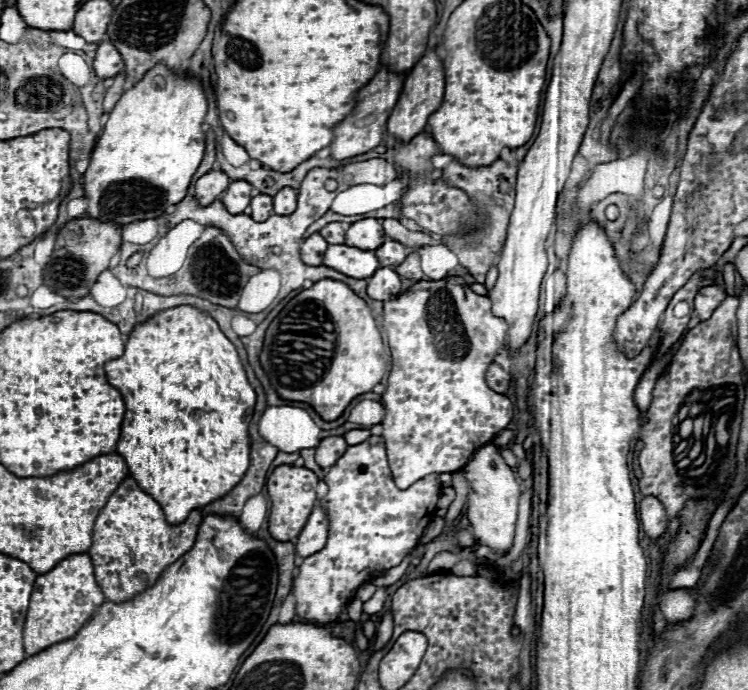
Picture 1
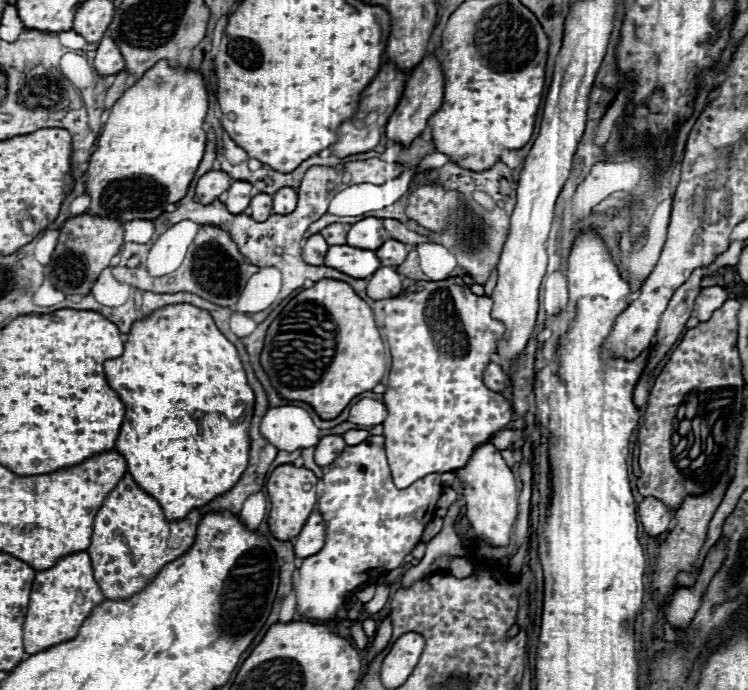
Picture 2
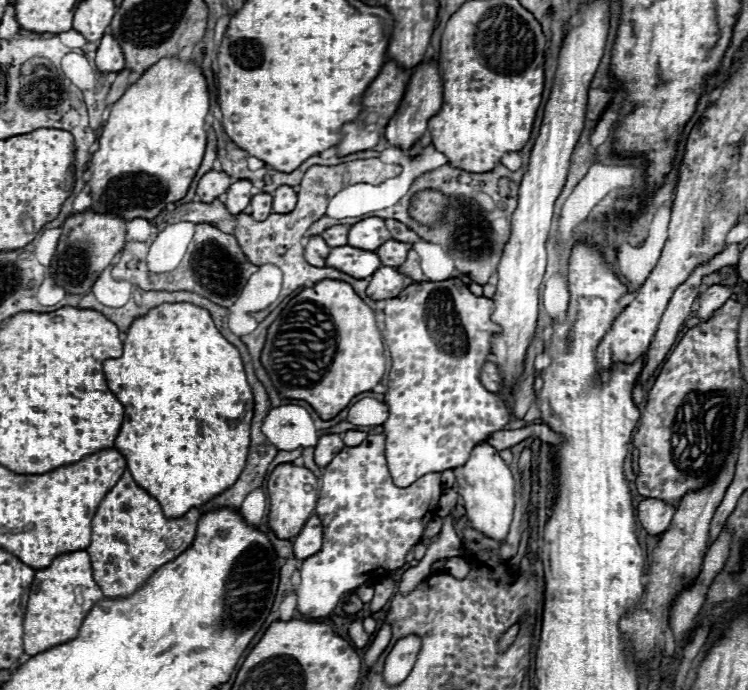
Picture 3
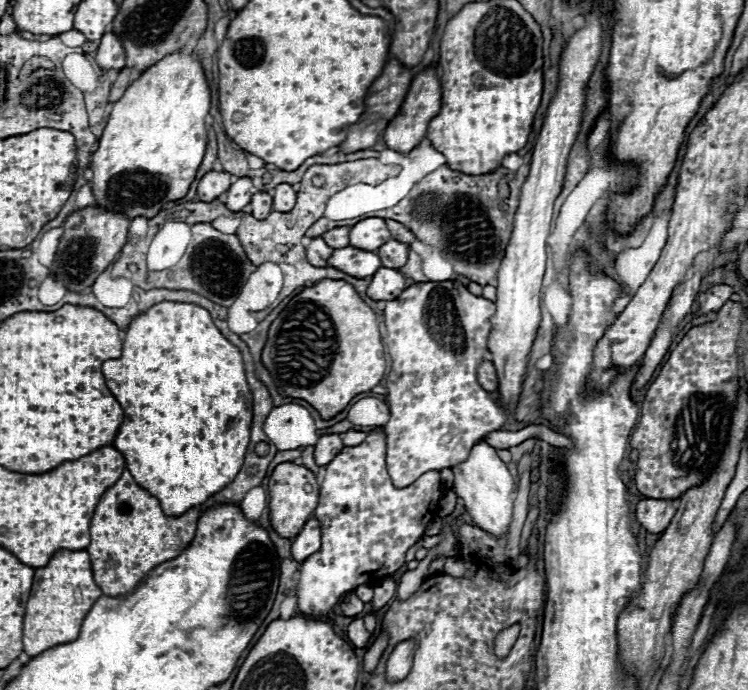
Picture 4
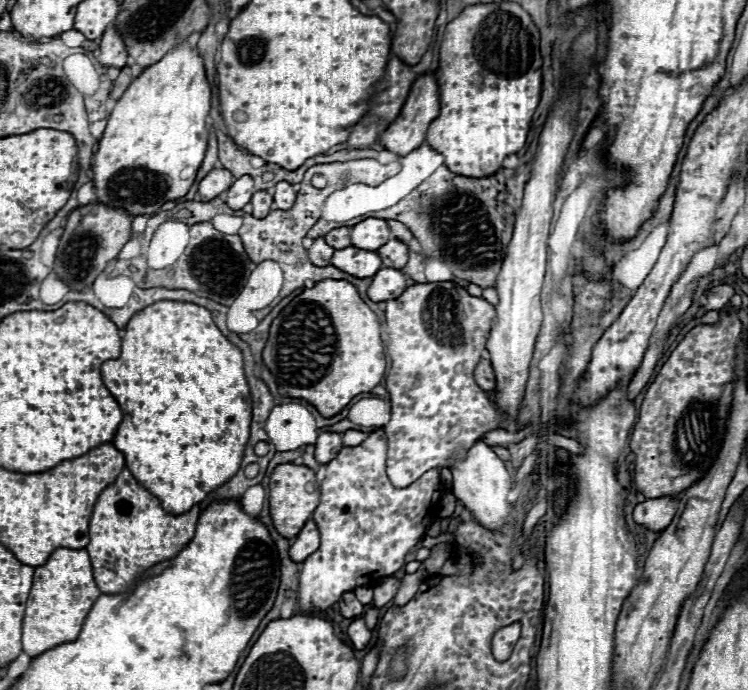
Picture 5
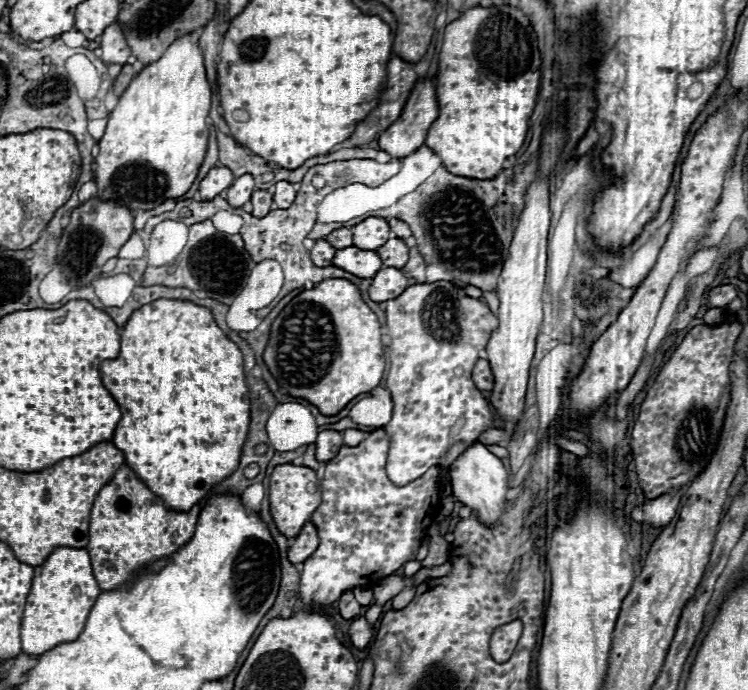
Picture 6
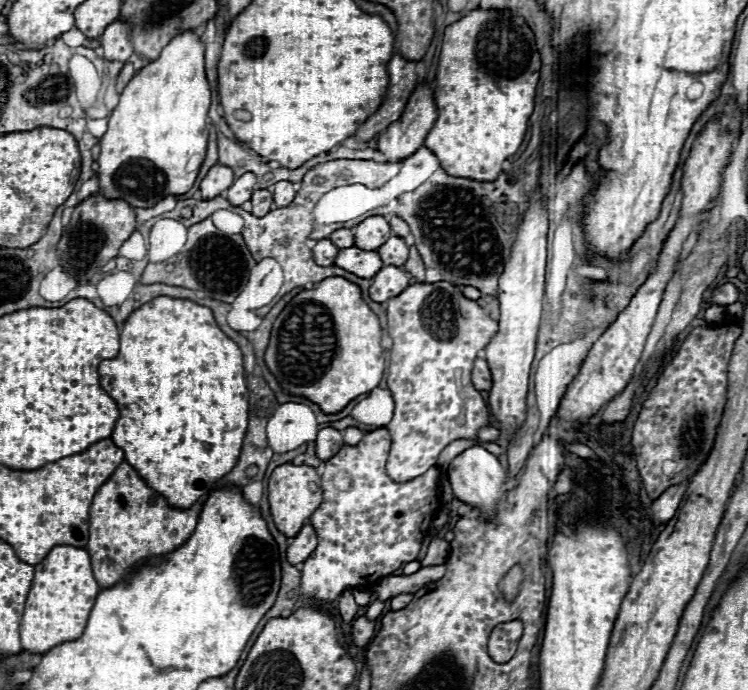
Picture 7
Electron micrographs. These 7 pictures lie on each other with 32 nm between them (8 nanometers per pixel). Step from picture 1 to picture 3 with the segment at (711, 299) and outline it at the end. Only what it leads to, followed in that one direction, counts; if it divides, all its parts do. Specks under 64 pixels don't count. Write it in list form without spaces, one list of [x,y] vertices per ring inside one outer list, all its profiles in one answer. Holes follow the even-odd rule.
[[[710,286],[698,296],[698,310],[696,316],[702,320],[708,320],[712,312],[716,312],[728,298],[732,290],[728,286]]]

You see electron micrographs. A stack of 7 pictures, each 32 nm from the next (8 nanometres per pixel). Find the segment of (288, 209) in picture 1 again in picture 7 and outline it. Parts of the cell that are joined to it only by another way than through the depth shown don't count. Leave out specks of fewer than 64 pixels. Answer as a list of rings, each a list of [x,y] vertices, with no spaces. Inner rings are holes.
[[[282,180],[274,186],[274,206],[276,208],[286,208],[294,200],[294,196],[296,196],[296,190],[292,182]]]

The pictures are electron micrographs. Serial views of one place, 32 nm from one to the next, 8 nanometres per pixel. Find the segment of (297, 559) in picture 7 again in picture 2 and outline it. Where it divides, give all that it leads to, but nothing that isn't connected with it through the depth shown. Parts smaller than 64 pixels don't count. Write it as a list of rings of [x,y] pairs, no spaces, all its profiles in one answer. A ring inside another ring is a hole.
[[[314,510],[310,514],[308,522],[304,524],[302,532],[296,536],[296,544],[294,544],[296,556],[308,558],[308,556],[320,552],[324,546],[324,538],[326,538],[326,522],[324,522],[322,514],[318,510]]]

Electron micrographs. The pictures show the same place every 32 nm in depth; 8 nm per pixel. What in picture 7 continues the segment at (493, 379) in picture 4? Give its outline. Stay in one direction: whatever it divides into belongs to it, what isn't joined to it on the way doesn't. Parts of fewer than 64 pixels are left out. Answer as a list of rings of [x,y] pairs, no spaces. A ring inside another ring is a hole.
[[[478,358],[474,362],[474,370],[472,370],[472,382],[478,390],[490,390],[492,388],[492,376],[490,376],[490,368],[488,362]]]

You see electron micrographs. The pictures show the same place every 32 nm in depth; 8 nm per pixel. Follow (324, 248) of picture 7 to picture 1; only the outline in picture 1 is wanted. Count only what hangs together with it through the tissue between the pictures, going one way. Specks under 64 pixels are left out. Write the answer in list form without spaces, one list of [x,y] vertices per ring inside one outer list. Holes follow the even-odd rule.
[[[314,232],[312,236],[308,236],[306,240],[304,240],[304,244],[302,244],[302,260],[306,262],[306,264],[310,264],[310,266],[320,266],[322,264],[322,260],[320,260],[320,256],[324,254],[324,248],[328,246],[328,242],[318,234],[318,232]]]

